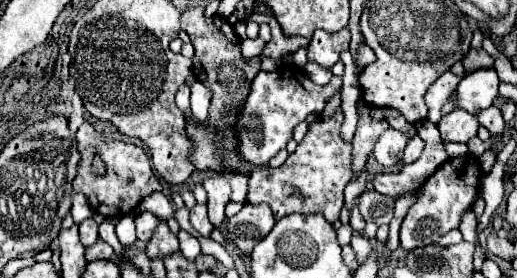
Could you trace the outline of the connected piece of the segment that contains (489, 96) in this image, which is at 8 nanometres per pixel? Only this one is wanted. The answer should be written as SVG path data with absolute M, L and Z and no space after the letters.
M484 67L478 71L468 73L460 83L458 83L458 99L456 99L456 109L464 109L472 115L476 115L482 109L488 109L496 97L498 97L498 75L494 67Z

